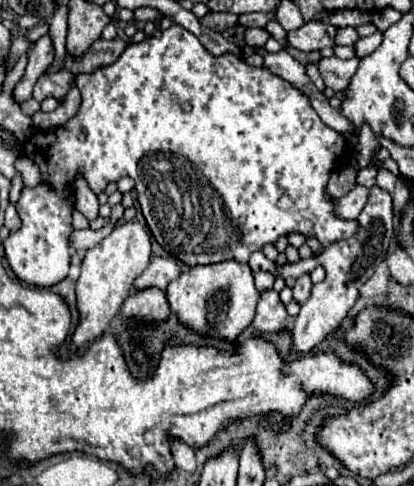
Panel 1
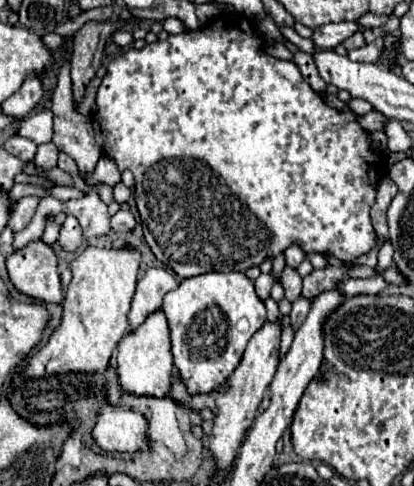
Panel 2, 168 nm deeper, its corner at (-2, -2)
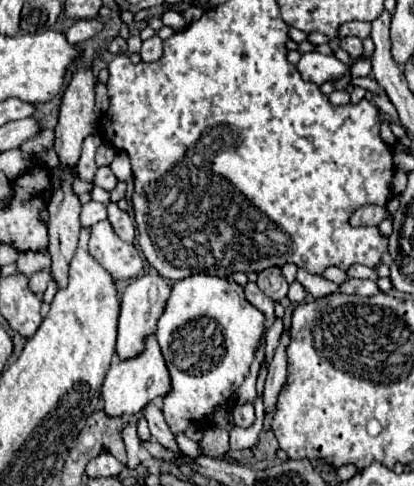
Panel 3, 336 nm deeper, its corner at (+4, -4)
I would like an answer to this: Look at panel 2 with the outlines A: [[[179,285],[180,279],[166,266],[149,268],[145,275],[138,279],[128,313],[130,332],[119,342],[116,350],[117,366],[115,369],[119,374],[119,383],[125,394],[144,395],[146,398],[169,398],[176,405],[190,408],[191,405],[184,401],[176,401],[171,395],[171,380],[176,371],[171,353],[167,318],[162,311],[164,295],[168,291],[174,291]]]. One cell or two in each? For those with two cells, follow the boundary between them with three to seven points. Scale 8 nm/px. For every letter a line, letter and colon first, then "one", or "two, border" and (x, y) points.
A: two, border (161, 310), (152, 312), (136, 329), (130, 332)

